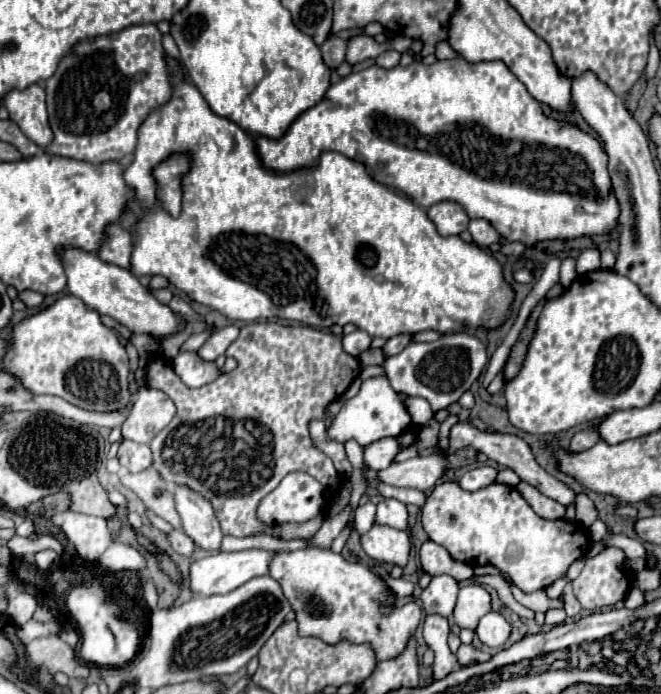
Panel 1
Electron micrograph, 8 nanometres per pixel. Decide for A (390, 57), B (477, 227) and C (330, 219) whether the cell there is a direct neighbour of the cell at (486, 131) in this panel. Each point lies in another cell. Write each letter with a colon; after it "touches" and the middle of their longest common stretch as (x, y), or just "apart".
A: touches (386, 68)
B: touches (490, 224)
C: touches (344, 156)

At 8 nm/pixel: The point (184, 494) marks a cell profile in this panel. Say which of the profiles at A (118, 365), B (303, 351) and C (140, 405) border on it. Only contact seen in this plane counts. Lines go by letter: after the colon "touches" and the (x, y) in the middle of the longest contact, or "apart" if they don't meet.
A: apart
B: touches (209, 501)
C: apart

